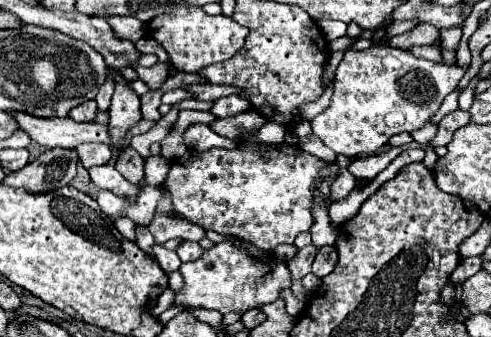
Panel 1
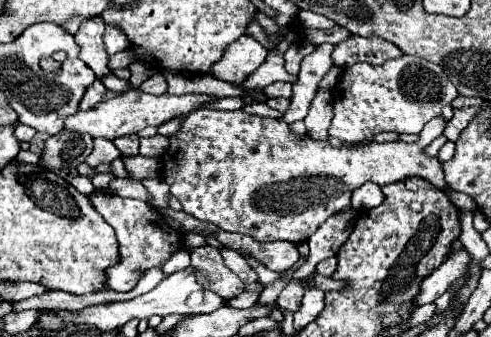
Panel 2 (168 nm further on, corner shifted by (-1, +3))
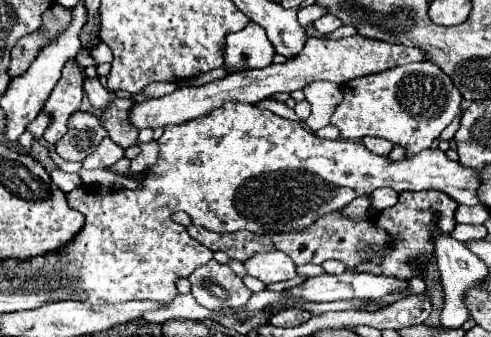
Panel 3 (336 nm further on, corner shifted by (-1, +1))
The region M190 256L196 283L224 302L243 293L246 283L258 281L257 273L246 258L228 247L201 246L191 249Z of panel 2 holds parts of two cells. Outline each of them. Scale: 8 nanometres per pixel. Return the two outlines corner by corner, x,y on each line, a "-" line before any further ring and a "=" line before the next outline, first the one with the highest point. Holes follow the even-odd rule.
209,245
201,246
191,249
190,256
190,267
195,271
196,283
204,290
212,291
224,302
245,291
246,284
227,268
220,249
=
224,246
220,248
220,253
223,260
225,260
227,268
237,274
245,284
251,284
258,281
257,273
253,267
247,263
246,258
240,255
240,253

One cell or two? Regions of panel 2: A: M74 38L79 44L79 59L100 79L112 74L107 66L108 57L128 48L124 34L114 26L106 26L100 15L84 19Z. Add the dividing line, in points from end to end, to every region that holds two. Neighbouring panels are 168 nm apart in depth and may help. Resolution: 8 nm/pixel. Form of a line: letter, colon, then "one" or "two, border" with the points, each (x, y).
A: two, border (106, 26), (102, 40), (108, 56)

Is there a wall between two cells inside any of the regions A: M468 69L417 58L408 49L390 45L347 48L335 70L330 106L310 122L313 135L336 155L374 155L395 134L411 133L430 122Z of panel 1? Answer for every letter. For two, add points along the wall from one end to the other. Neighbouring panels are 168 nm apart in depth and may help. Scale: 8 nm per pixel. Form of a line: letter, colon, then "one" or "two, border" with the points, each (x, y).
A: one

